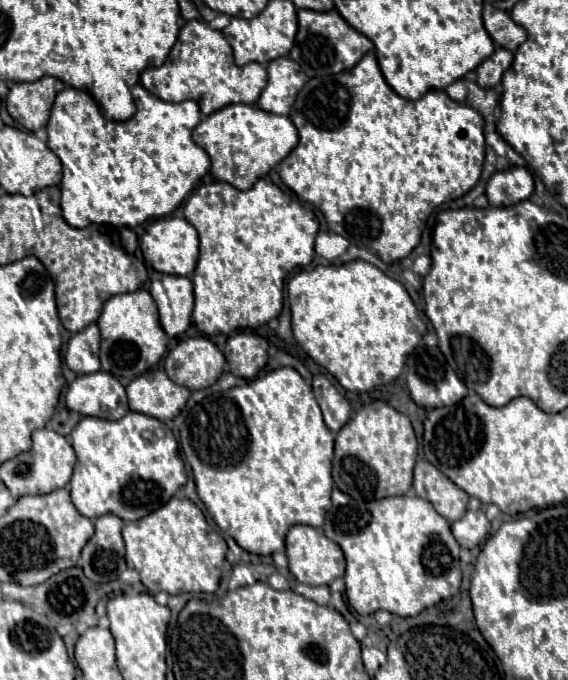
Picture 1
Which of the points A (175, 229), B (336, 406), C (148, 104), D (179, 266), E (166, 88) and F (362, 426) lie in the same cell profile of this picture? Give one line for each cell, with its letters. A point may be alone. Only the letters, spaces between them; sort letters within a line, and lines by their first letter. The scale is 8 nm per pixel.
A D
B
C
E
F

